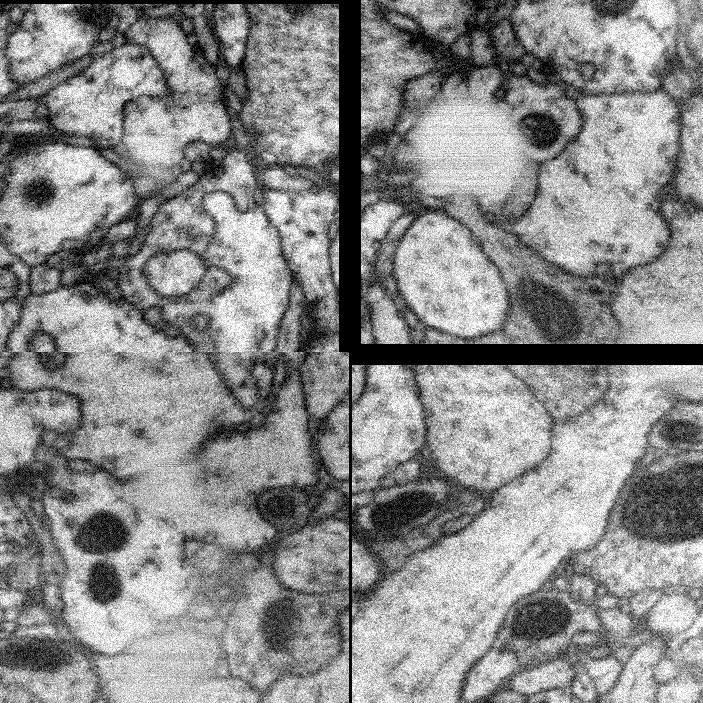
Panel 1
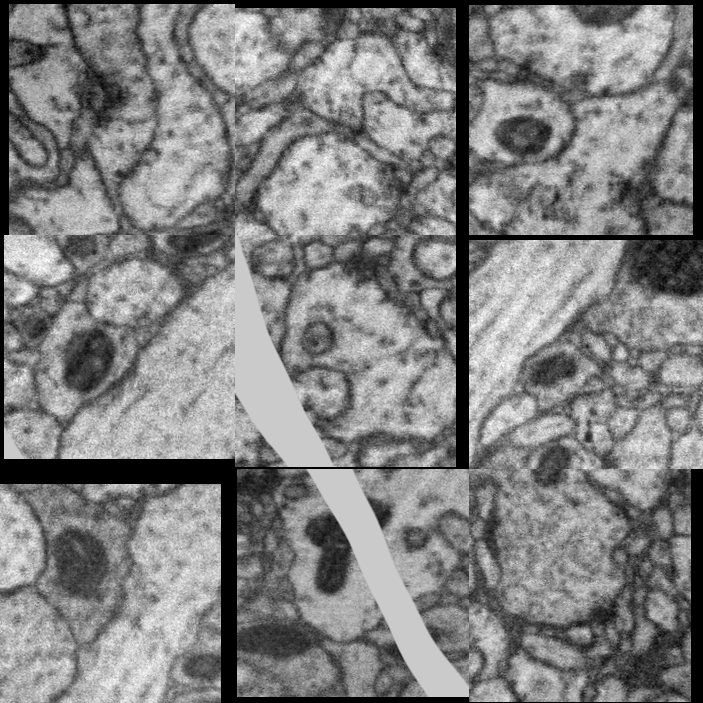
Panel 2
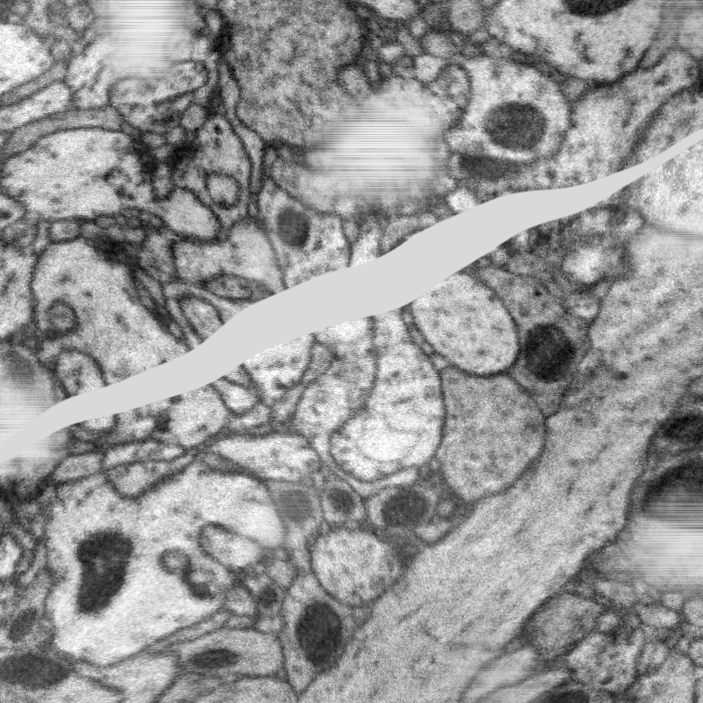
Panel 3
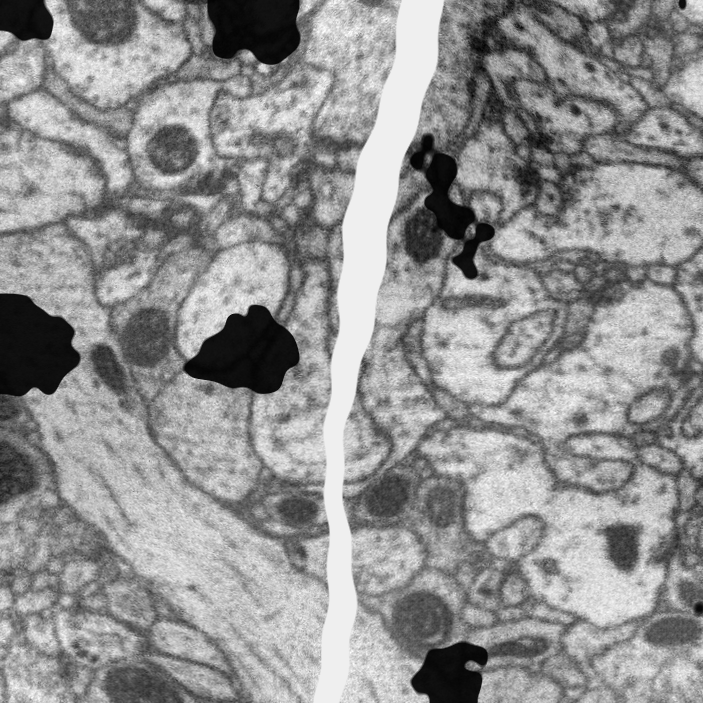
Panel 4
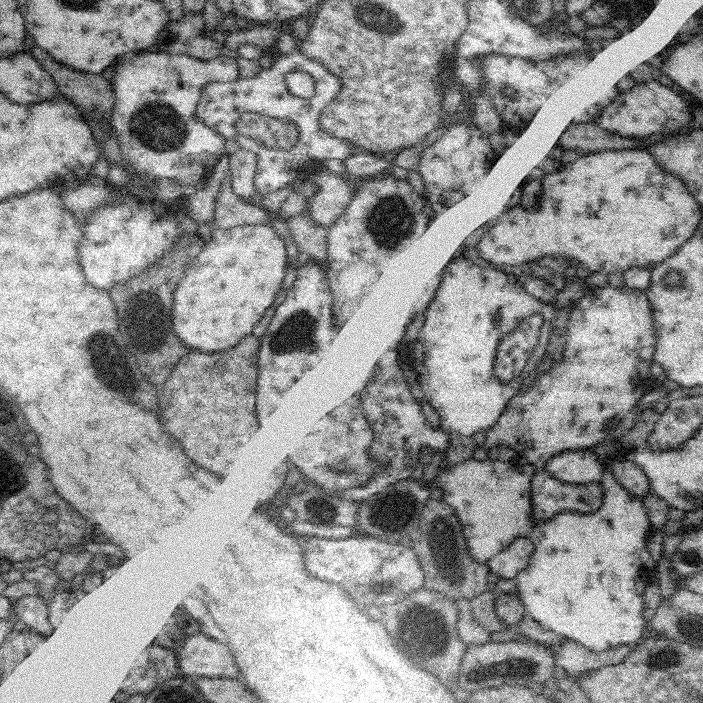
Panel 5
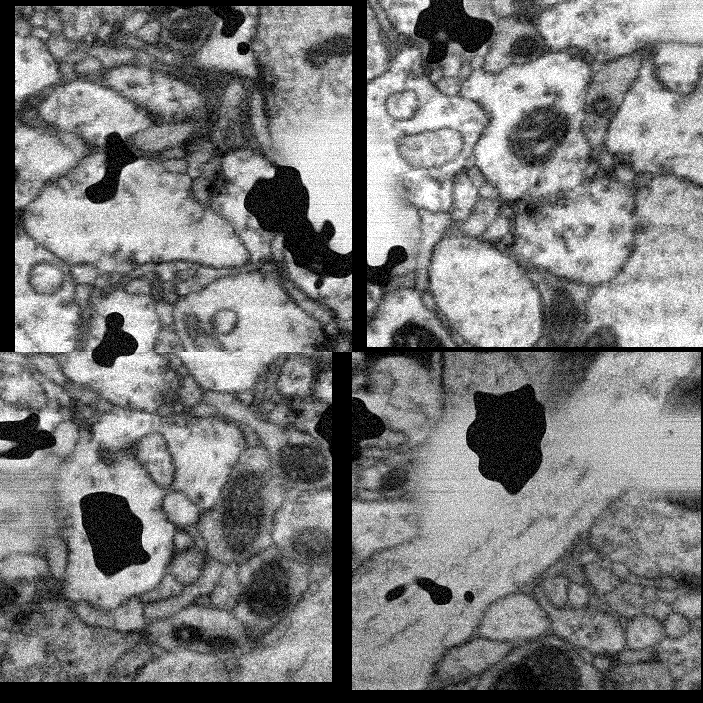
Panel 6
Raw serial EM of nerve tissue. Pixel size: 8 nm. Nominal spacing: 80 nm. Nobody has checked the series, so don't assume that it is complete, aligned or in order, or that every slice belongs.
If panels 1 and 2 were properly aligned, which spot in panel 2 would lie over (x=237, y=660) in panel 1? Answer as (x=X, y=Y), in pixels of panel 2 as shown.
(x=44, y=392)

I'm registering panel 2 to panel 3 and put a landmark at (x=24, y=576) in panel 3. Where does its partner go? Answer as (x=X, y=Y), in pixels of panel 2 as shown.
(x=266, y=555)

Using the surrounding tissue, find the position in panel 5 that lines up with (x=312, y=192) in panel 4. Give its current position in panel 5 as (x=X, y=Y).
(x=312, y=184)

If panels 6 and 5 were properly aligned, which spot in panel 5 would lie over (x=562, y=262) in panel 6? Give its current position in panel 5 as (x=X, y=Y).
(x=143, y=265)

